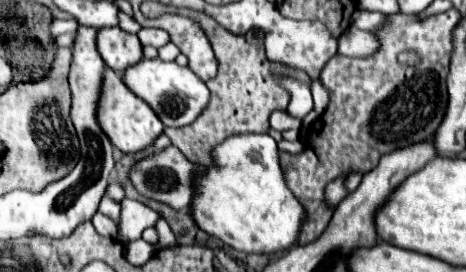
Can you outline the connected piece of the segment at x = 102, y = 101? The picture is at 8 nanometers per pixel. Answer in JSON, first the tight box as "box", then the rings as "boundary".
{"box":[96,68,164,152],"boundary":[[[112,68],[104,70],[102,90],[100,90],[98,108],[96,108],[96,120],[100,128],[104,130],[104,134],[112,140],[112,146],[122,152],[140,152],[148,148],[164,130],[164,124],[158,120],[152,108],[144,100],[140,100],[136,94],[132,94]]]}

